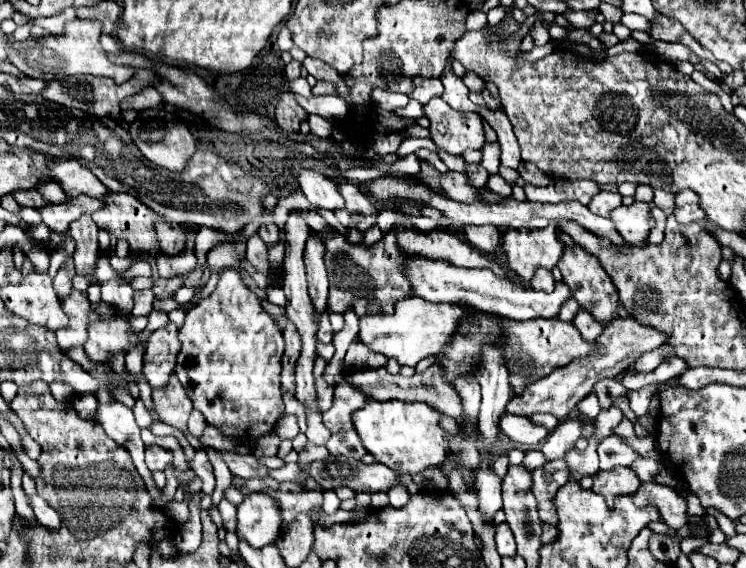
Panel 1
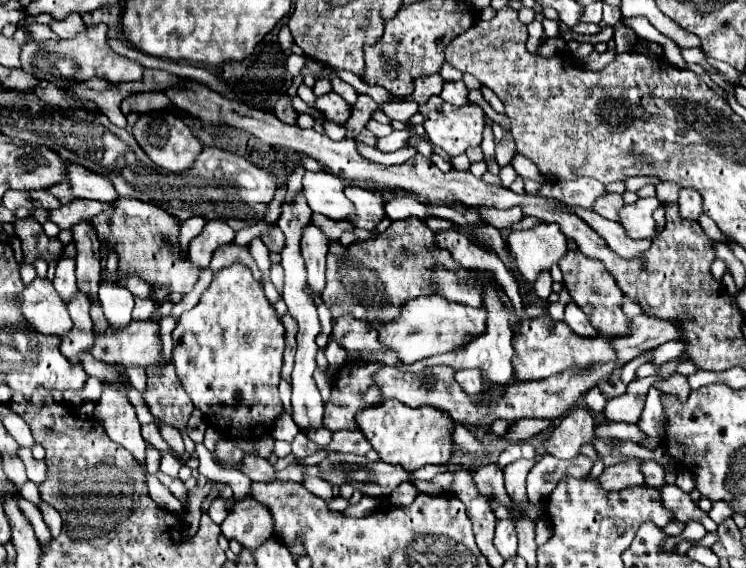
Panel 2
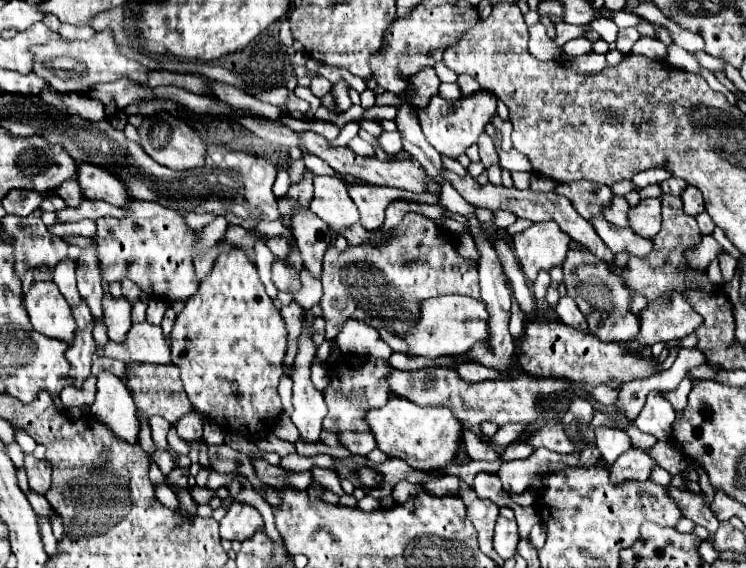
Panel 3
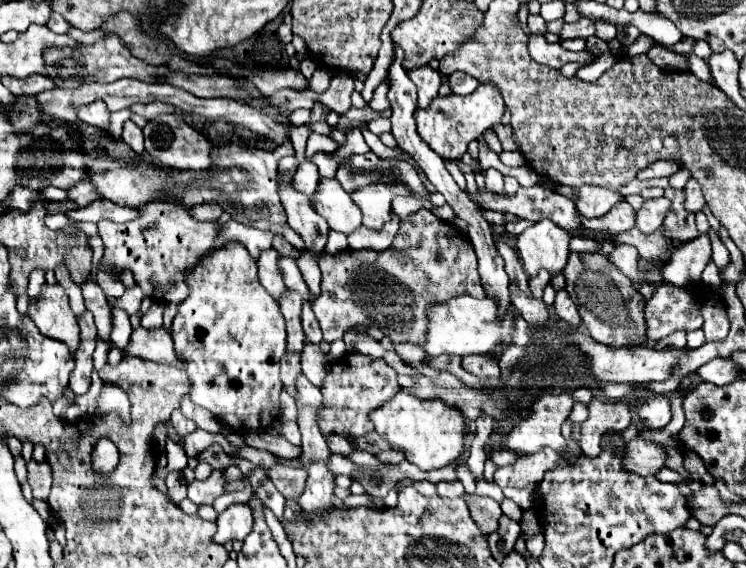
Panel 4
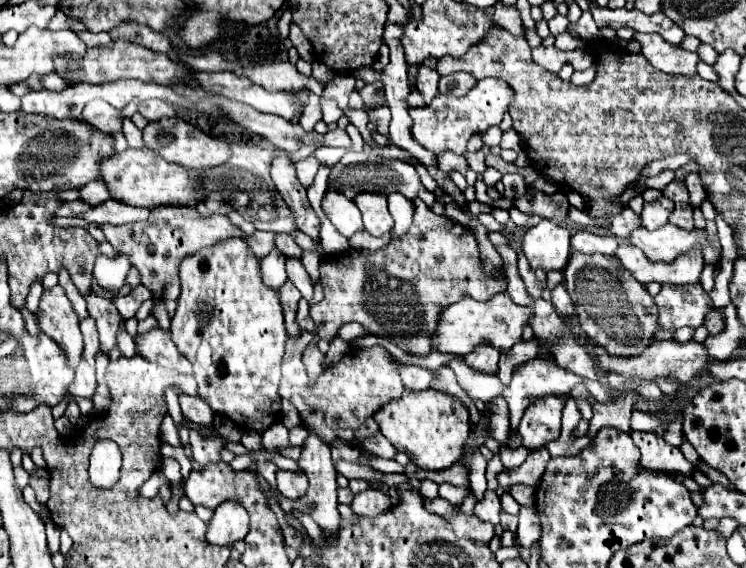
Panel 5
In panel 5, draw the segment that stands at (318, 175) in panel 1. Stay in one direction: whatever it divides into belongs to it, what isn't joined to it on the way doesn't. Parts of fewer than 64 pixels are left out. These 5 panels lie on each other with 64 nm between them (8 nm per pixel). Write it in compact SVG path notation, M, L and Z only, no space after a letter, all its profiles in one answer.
M328 192L322 200L322 208L328 216L328 220L334 224L334 228L350 238L354 236L358 230L362 230L362 220L360 220L360 210L356 208L356 204L352 200L348 200L344 194L336 194L336 192Z

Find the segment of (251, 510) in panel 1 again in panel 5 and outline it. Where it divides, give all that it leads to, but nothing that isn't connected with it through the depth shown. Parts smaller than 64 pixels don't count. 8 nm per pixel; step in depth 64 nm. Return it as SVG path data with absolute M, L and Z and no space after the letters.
M228 500L214 508L214 516L208 522L206 540L214 546L230 546L236 540L244 540L248 534L248 512L240 504Z

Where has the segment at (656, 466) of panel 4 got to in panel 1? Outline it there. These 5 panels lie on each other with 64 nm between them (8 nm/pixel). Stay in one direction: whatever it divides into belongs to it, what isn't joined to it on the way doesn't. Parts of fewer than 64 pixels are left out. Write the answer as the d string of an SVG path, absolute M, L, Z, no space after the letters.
M616 466L608 472L598 472L594 476L592 490L600 492L606 498L614 498L618 494L632 494L640 488L640 478L632 468L626 466Z

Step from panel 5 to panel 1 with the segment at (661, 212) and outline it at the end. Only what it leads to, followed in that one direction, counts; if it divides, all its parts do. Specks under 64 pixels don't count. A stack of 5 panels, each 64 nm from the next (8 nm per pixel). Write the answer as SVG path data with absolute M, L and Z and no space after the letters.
M634 202L630 206L620 206L616 212L612 212L612 222L616 224L616 230L628 240L630 244L638 246L644 244L650 232L650 208L648 202Z

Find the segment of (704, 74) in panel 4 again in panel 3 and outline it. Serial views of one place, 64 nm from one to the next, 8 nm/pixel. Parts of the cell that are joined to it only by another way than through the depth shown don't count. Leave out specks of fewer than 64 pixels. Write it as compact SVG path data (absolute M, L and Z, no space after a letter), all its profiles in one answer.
M676 44L668 46L668 60L676 68L682 68L682 70L688 70L688 72L694 72L694 74L700 74L702 72L702 66L698 64L696 54L692 54L692 52L676 46Z

